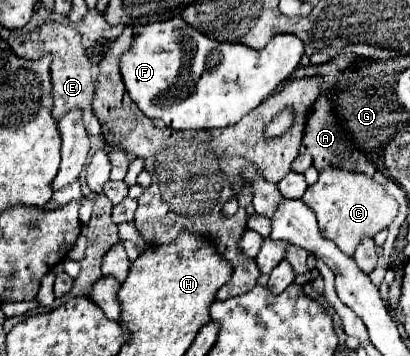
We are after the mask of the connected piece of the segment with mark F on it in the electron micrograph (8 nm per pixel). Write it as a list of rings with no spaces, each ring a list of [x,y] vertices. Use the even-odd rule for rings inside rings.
[[[182,17],[172,21],[158,21],[140,29],[132,47],[120,57],[120,75],[128,95],[140,111],[164,121],[172,129],[220,129],[238,123],[244,115],[256,109],[288,75],[298,67],[304,55],[304,43],[296,35],[276,35],[264,51],[254,51],[240,43],[218,43],[192,29]]]

